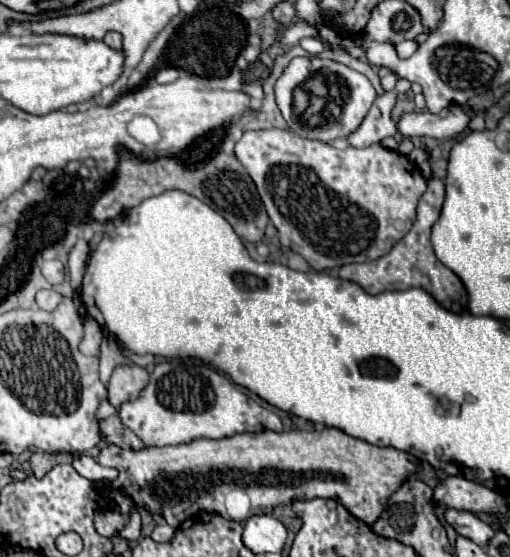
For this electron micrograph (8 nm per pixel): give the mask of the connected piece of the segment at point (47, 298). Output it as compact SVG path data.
M43 289L43 291L37 291L35 295L35 301L41 309L45 311L53 311L57 307L57 303L61 303L61 295L53 289Z

